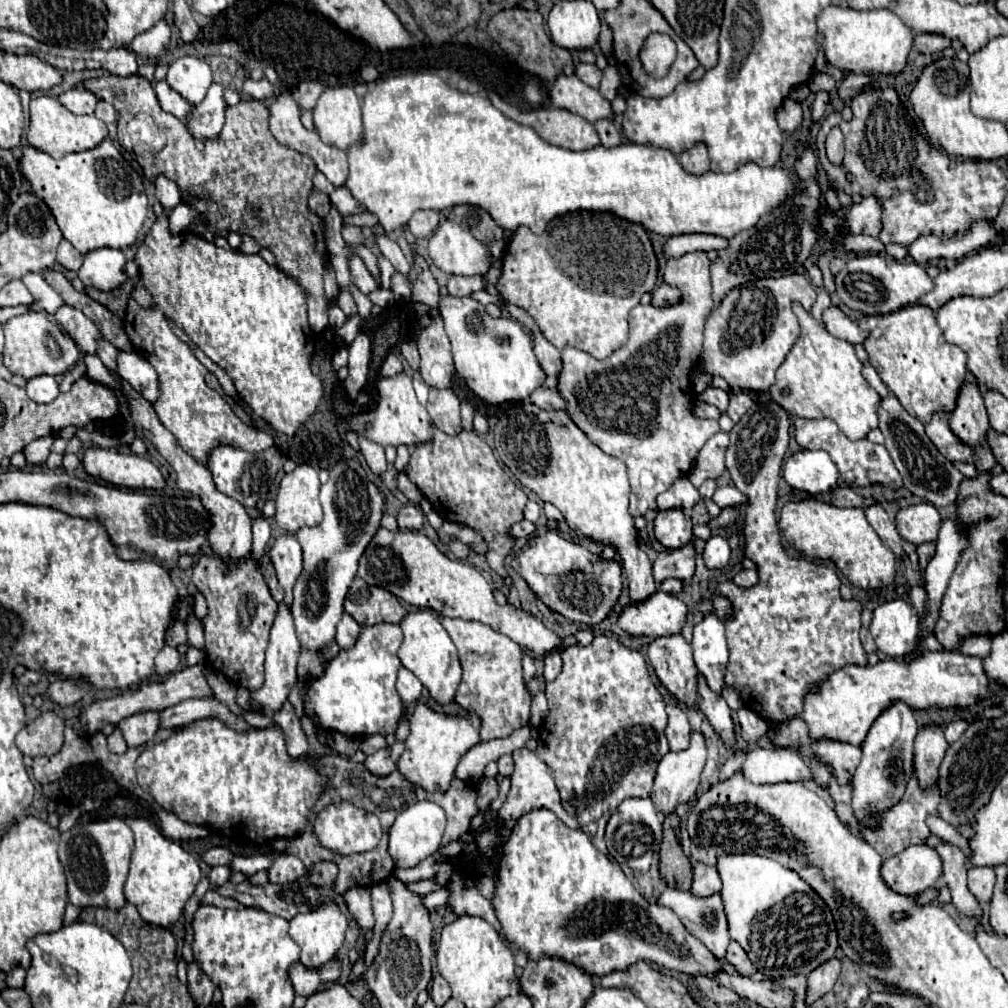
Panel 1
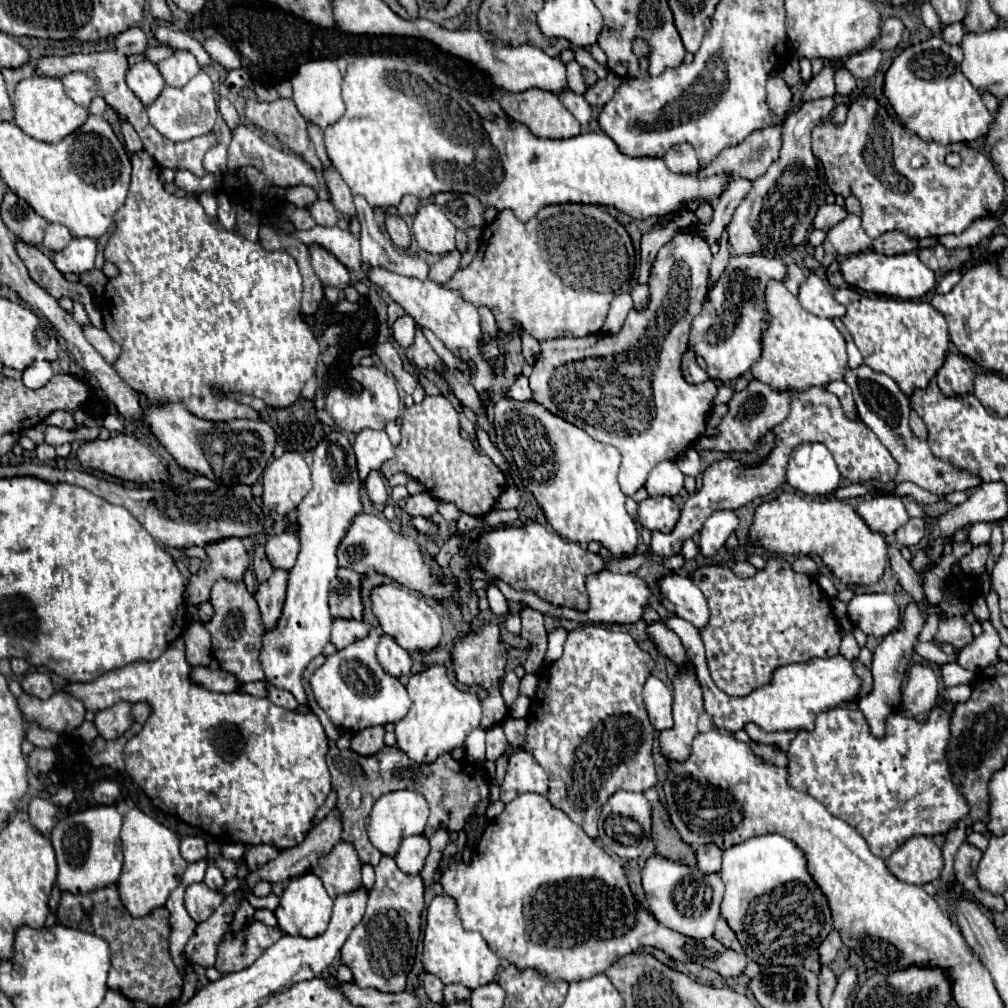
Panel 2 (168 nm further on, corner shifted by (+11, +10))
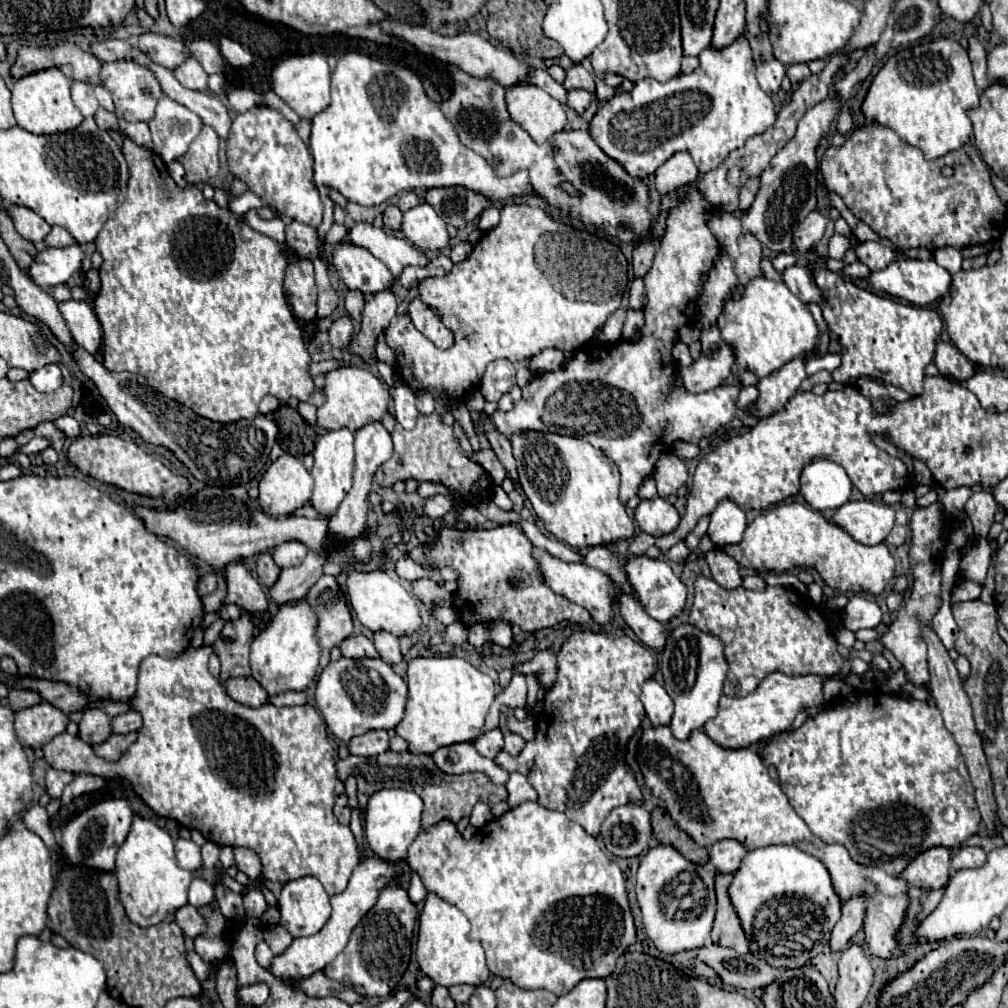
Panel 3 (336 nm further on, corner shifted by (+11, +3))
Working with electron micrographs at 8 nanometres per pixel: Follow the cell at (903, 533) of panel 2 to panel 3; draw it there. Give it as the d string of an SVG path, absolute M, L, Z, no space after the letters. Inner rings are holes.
M897 511L895 515L895 525L887 537L887 543L891 545L903 545L905 539L907 539L907 533L909 533L909 517L905 515L905 511Z

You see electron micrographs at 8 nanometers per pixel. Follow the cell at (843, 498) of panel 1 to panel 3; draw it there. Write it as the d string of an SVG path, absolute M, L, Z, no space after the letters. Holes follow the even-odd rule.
M981 491L971 495L971 499L965 505L965 513L967 517L971 517L975 539L987 539L995 511L997 511L997 501L993 499L991 491Z

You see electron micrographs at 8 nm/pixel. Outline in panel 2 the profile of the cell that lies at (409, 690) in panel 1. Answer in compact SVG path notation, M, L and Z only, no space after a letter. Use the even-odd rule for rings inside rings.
M383 636L379 642L377 660L393 678L407 676L411 672L411 656L389 636Z

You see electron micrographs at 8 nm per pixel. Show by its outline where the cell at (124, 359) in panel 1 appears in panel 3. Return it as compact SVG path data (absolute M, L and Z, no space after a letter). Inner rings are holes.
M69 299L65 303L57 303L59 311L75 339L75 343L89 353L97 353L101 347L101 325L93 313L93 307L89 301L75 301Z

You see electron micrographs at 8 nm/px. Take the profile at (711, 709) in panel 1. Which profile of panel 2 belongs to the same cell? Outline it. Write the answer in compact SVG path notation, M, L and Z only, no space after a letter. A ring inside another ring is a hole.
M665 622L649 624L649 626L647 626L647 632L649 632L649 638L653 640L653 644L661 650L661 654L667 656L673 664L681 666L681 664L685 664L685 660L689 660L685 648L683 648L683 644L681 644L681 640L677 638L675 632L671 632L671 630L665 626Z

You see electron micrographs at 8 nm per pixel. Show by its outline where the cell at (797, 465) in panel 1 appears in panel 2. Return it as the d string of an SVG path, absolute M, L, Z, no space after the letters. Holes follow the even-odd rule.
M799 444L787 462L787 482L807 496L823 496L833 492L839 482L839 470L831 452L819 444Z

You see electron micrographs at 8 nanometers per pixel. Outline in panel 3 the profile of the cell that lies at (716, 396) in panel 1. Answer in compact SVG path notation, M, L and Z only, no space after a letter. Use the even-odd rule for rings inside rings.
M677 341L675 347L673 347L673 359L675 359L675 363L679 367L689 367L693 363L693 359L689 355L689 347L685 343L681 343L681 341Z

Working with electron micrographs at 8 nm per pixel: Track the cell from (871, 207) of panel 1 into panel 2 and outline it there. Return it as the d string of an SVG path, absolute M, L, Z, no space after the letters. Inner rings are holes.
M823 204L819 210L817 210L817 216L813 220L813 226L819 228L819 230L831 230L833 226L837 226L841 220L845 220L849 216L849 212L845 210L845 206L839 206L839 204Z

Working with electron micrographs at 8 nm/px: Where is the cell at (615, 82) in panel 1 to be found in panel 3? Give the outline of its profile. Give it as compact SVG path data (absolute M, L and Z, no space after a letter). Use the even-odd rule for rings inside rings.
M573 65L569 71L567 71L567 79L563 83L563 87L567 91L571 89L587 89L587 91L595 91L595 77L583 69L583 65Z

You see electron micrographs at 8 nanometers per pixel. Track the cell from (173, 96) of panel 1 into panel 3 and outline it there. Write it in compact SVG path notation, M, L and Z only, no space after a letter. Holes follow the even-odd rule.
M135 61L103 63L101 65L101 83L111 91L113 103L115 103L115 113L121 119L133 121L133 123L137 123L137 121L149 123L149 119L153 119L155 105L157 105L159 97L163 95L163 91L151 69L147 69Z

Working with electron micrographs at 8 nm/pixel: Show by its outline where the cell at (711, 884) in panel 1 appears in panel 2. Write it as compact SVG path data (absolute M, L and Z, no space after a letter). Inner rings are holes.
M713 844L697 848L695 858L697 858L697 868L701 868L701 872L705 874L721 870L721 850Z

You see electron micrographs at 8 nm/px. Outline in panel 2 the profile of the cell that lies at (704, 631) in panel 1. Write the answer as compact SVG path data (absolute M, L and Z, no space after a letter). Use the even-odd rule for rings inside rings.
M667 576L659 582L663 606L675 616L691 622L697 630L709 624L709 606L703 592L685 576Z

